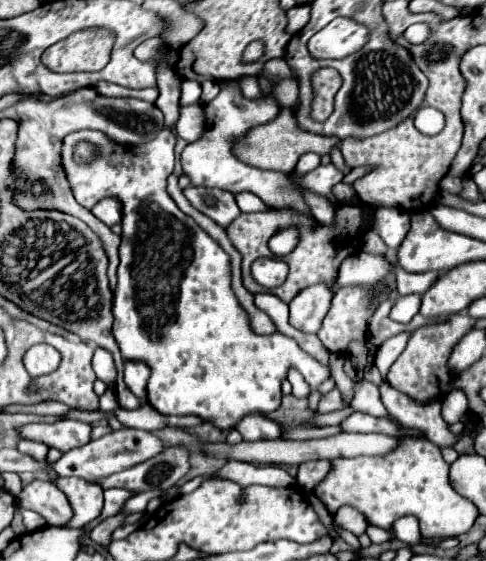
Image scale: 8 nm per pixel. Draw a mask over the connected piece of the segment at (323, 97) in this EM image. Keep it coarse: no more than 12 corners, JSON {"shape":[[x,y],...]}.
{"shape":[[321,68],[313,84],[313,119],[325,121],[334,110],[342,78]]}

